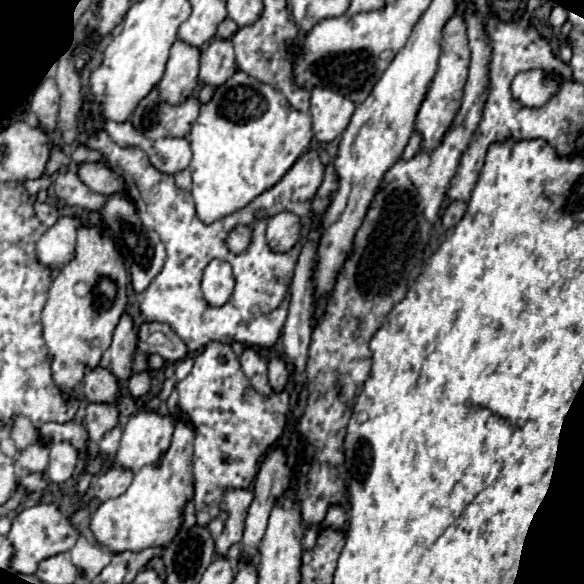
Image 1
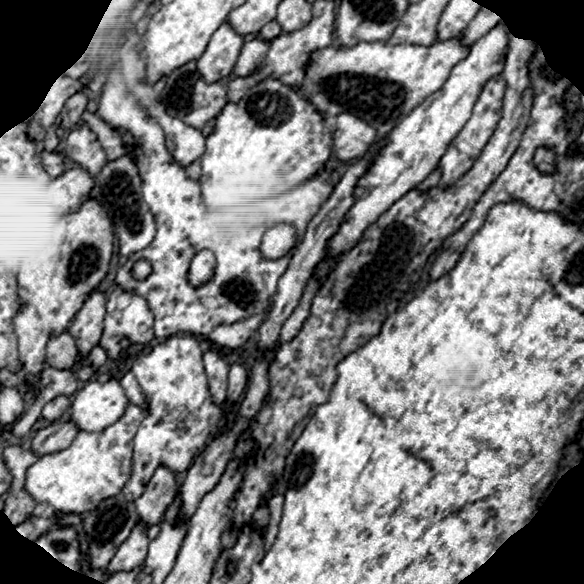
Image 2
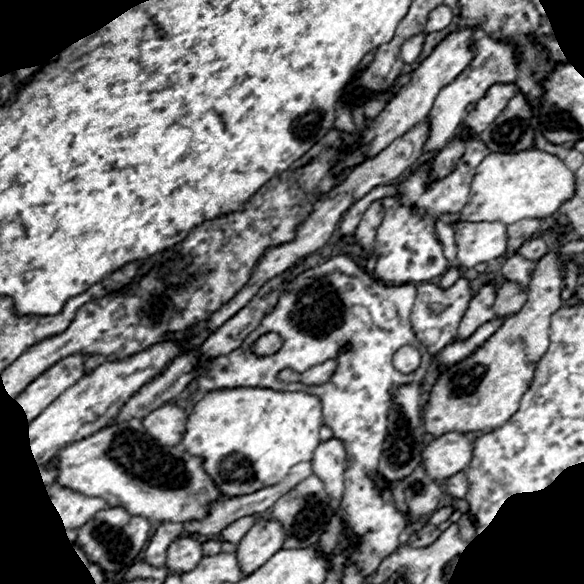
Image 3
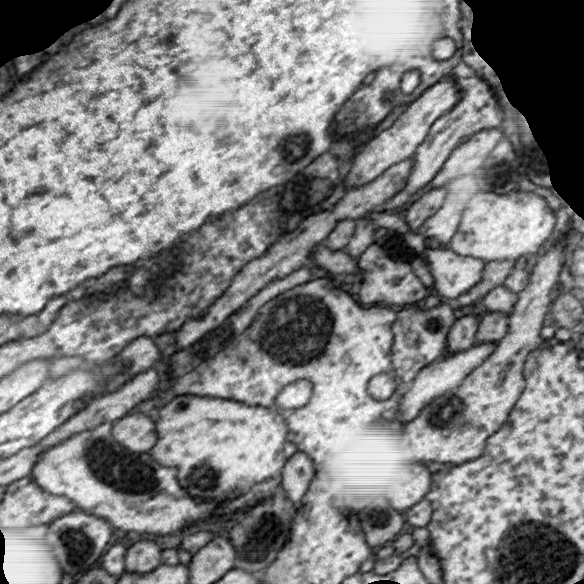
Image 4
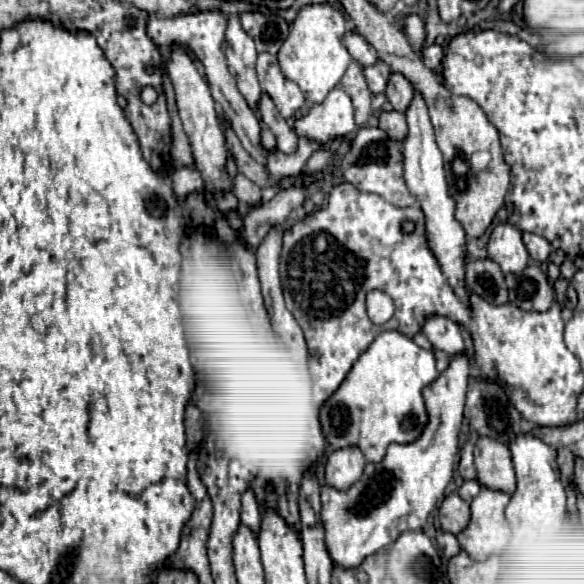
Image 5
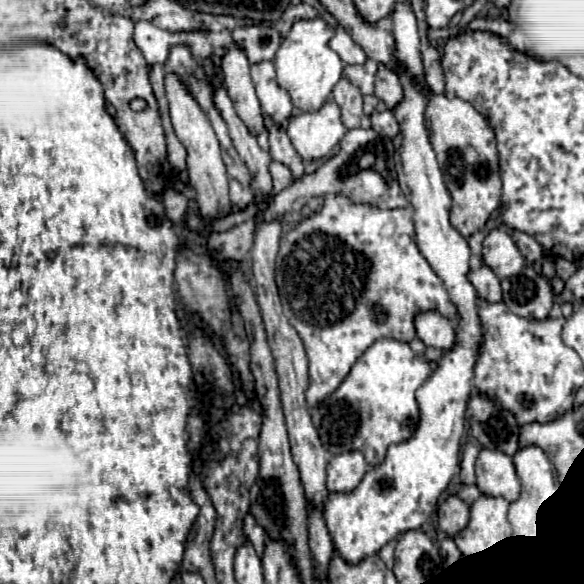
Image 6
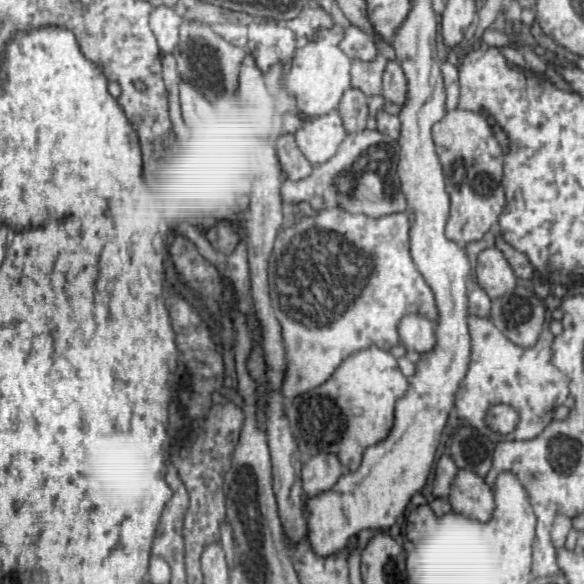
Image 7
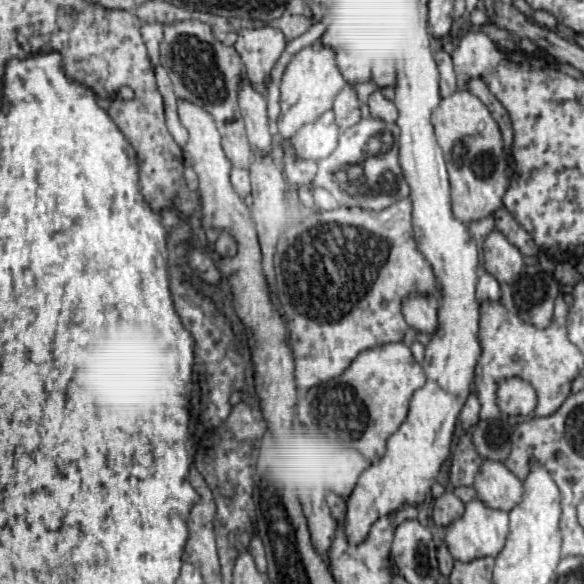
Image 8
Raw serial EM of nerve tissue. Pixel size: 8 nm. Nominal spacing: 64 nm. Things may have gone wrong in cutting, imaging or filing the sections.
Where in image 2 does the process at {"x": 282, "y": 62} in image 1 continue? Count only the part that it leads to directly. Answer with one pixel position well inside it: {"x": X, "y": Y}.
{"x": 288, "y": 54}

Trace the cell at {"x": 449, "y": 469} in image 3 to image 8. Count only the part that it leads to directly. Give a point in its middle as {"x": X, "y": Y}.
{"x": 503, "y": 260}

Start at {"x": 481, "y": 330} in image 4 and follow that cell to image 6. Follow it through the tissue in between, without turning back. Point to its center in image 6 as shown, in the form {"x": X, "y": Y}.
{"x": 388, "y": 88}

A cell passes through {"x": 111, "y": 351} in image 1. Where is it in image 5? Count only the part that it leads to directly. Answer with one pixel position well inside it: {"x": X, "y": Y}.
{"x": 394, "y": 123}

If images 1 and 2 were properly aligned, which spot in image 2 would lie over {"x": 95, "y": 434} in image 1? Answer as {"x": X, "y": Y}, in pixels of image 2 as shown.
{"x": 45, "y": 390}

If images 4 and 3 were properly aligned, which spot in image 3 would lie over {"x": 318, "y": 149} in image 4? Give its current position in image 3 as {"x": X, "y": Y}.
{"x": 324, "y": 127}

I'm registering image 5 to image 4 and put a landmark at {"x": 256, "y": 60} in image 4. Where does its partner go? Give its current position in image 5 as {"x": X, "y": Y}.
{"x": 60, "y": 196}

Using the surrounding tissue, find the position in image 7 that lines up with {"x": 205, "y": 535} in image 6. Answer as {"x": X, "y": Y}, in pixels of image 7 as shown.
{"x": 175, "y": 522}

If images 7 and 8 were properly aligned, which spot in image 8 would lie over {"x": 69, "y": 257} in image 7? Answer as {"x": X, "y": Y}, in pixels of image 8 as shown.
{"x": 78, "y": 271}

